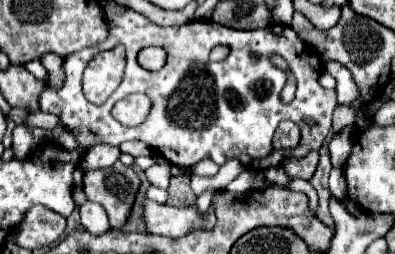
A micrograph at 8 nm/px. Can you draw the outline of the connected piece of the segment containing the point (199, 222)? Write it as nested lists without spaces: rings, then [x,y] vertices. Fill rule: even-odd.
[[[143,200],[143,222],[147,232],[179,238],[181,234],[189,234],[191,230],[211,230],[216,222],[215,208],[211,204],[209,212],[204,218],[199,216],[195,206],[173,208],[165,204],[157,204],[155,200]]]

